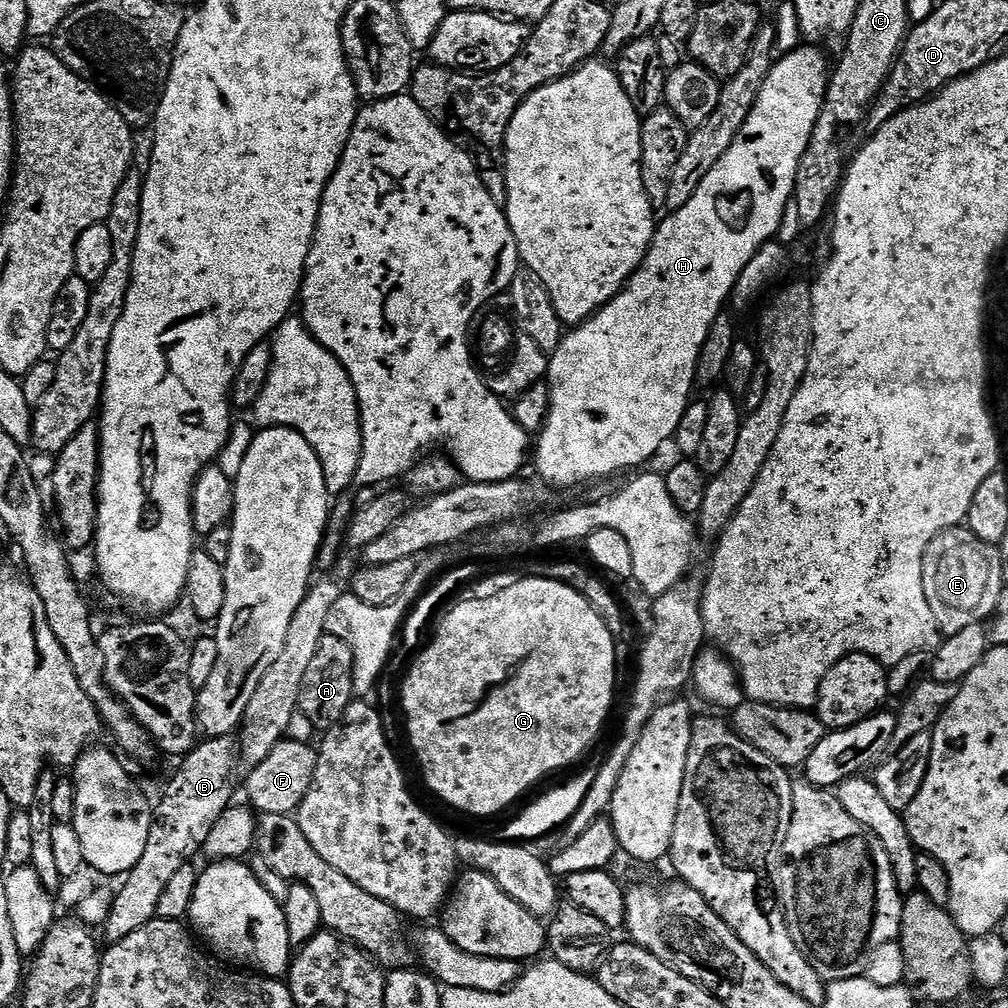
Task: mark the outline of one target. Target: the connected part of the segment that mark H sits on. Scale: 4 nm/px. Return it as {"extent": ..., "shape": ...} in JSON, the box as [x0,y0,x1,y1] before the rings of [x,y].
{"extent":[534,47,830,488],"shape":[[[804,47],[808,48],[796,48],[793,52],[786,53],[781,60],[779,57],[773,63],[770,74],[764,79],[762,90],[754,102],[754,110],[750,110],[750,118],[746,118],[738,138],[734,138],[730,150],[726,150],[726,154],[722,154],[722,158],[718,158],[714,170],[710,170],[710,174],[706,174],[706,178],[702,178],[702,186],[698,186],[698,190],[694,190],[690,202],[686,202],[686,206],[675,209],[668,214],[672,216],[666,217],[665,220],[663,217],[657,223],[656,233],[652,235],[652,247],[649,248],[646,258],[640,263],[638,271],[625,284],[624,289],[606,307],[598,309],[584,323],[575,325],[565,335],[558,350],[551,353],[546,373],[546,383],[550,390],[548,421],[545,422],[543,430],[538,433],[537,440],[540,441],[537,444],[535,441],[534,444],[536,468],[540,471],[541,478],[539,477],[539,479],[545,485],[548,483],[553,484],[556,488],[576,488],[579,484],[586,483],[587,480],[600,480],[603,476],[612,476],[615,472],[626,471],[627,468],[637,467],[636,469],[639,469],[644,466],[639,466],[639,464],[646,463],[667,440],[669,443],[675,437],[678,422],[682,422],[682,414],[694,396],[692,388],[694,389],[696,384],[698,354],[702,350],[702,342],[706,342],[706,334],[710,334],[710,326],[714,322],[714,318],[718,318],[722,314],[723,308],[720,307],[735,293],[738,278],[742,274],[742,270],[746,270],[750,258],[754,258],[754,254],[758,254],[761,246],[769,243],[775,237],[772,235],[779,230],[780,223],[784,220],[784,211],[787,208],[789,211],[790,205],[793,203],[792,191],[798,178],[800,159],[802,154],[806,154],[806,146],[810,142],[810,134],[818,122],[818,114],[824,105],[824,95],[830,79],[830,60],[828,64],[827,58],[816,49],[819,47]]]}

